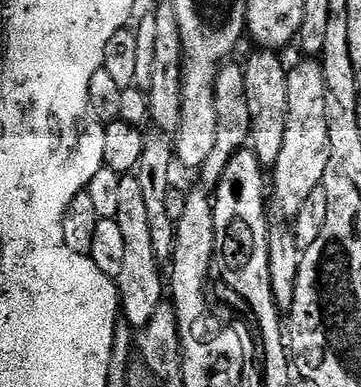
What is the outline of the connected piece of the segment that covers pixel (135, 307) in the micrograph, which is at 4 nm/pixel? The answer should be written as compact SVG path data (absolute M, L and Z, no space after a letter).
M125 174L118 185L118 213L116 218L122 228L122 238L126 245L123 255L122 273L118 273L116 290L120 292L120 310L127 326L139 329L146 326L150 317L166 299L166 279L160 276L161 260L154 253L154 240L150 237L150 220L146 210L142 185L138 185L135 174Z

